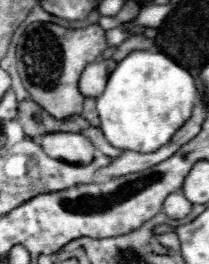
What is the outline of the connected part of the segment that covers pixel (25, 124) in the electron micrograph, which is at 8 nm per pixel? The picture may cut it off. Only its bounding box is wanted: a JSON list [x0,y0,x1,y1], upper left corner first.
[18,100,90,138]

